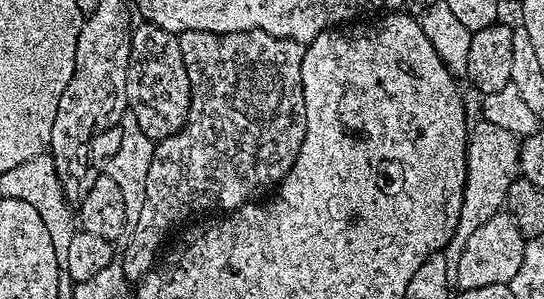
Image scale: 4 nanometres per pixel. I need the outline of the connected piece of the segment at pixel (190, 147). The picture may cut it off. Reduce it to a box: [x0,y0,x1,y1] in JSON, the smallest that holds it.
[118,49,306,283]

